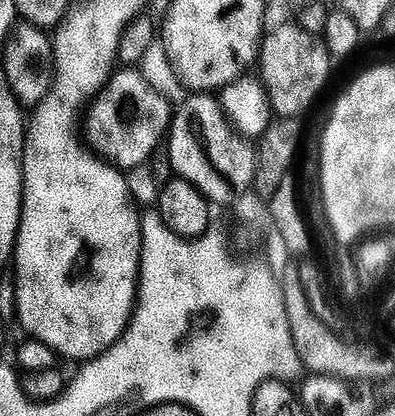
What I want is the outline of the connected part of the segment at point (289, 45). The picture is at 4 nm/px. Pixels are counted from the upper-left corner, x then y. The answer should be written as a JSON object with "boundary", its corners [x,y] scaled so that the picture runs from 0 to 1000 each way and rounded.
{"boundary":[[[749,55],[711,60],[694,79],[673,77],[656,120],[656,192],[681,226],[689,269],[711,286],[752,286],[777,269],[833,195],[833,147],[838,130],[820,96],[777,84]]]}

